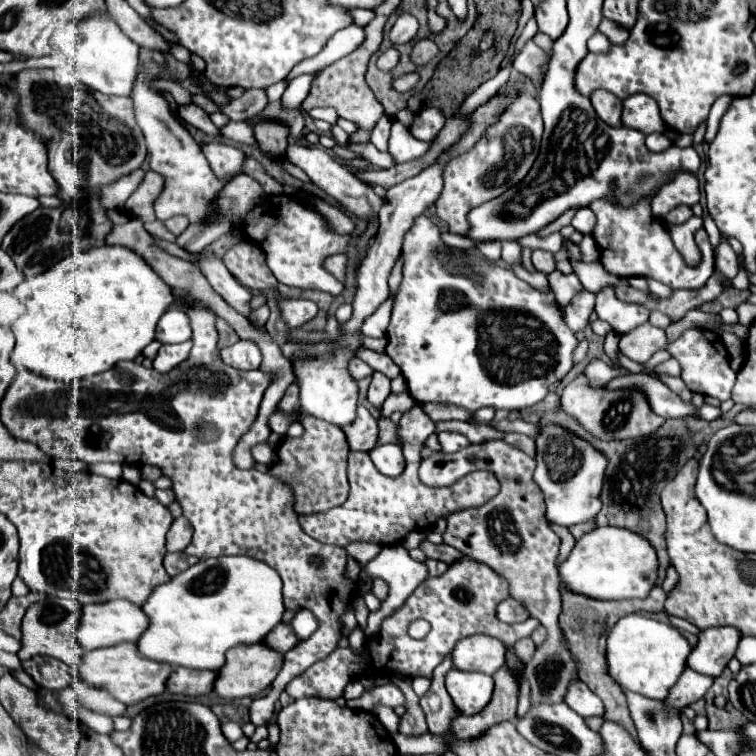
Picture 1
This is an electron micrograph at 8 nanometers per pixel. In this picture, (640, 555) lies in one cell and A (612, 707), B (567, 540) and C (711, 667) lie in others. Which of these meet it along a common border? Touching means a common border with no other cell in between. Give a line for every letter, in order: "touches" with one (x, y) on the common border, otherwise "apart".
A: touches (604, 598)
B: touches (569, 553)
C: apart

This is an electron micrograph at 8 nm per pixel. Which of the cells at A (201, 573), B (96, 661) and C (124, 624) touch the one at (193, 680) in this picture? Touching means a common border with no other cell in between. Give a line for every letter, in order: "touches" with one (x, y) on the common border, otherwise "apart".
A: touches (196, 668)
B: touches (168, 678)
C: apart

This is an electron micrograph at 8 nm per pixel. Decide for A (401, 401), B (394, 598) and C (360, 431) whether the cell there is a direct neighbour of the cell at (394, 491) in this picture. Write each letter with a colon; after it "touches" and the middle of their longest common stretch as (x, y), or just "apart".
A: touches (409, 409)
B: touches (391, 545)
C: touches (360, 450)

